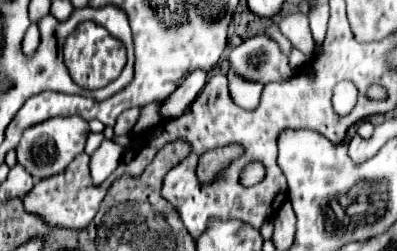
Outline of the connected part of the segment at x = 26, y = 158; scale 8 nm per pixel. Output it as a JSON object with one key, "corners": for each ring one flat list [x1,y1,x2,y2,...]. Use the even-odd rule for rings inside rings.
{"corners":[[54,117,48,121,42,121,40,125,34,125,24,131,20,145,16,147,18,151,18,163,34,177,34,179,44,179,48,175,60,173,68,167,68,163,84,151,86,137,90,133,88,121,82,117]]}

